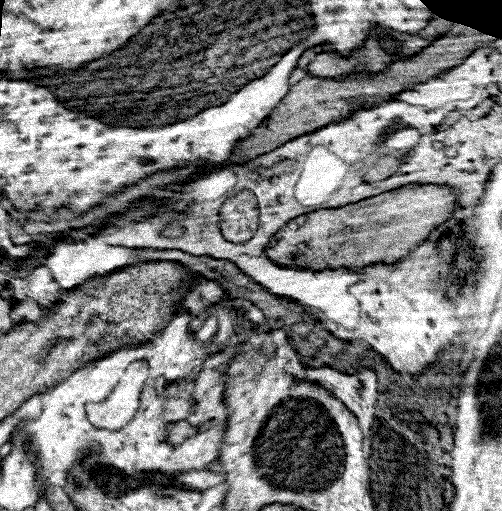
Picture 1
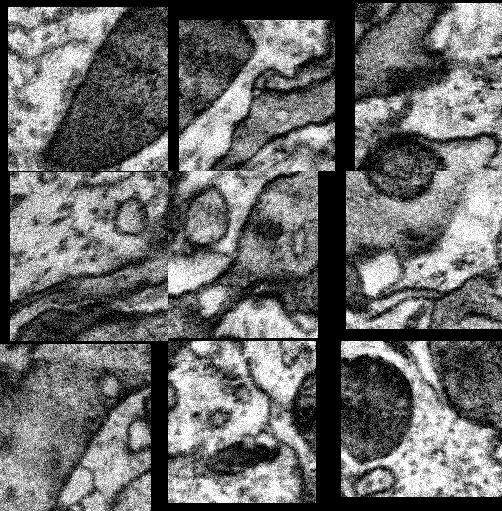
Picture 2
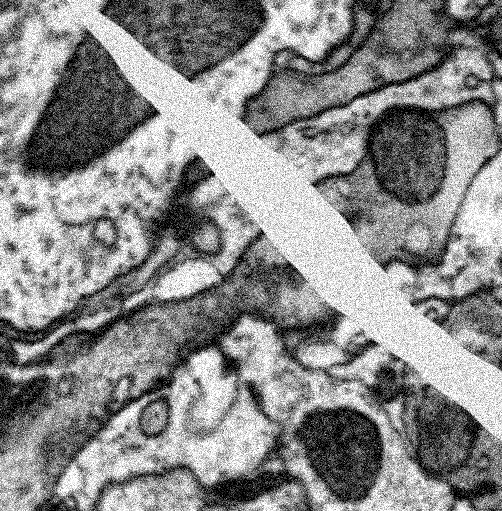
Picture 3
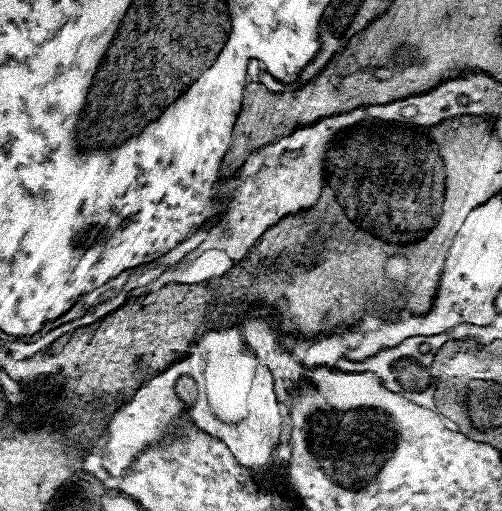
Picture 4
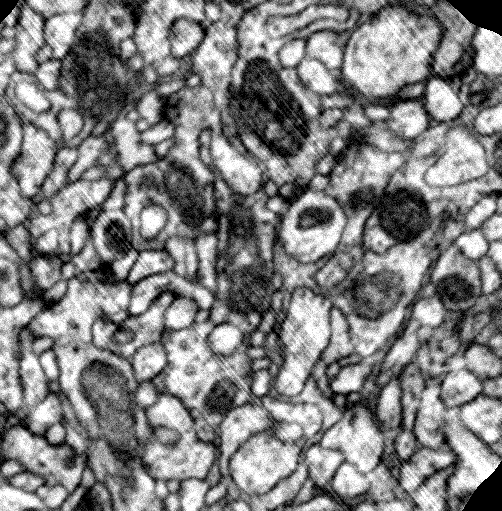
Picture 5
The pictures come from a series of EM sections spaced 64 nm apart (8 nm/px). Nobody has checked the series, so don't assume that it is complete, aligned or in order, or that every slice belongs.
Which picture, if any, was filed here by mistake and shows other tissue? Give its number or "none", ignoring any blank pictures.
5

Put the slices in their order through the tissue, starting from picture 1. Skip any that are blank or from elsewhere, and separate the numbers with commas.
1, 2, 3, 4

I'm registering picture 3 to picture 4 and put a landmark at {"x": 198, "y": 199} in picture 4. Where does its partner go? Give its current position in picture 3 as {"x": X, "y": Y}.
{"x": 169, "y": 203}

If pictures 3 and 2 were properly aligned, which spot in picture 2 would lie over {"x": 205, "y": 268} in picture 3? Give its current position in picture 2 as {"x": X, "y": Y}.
{"x": 208, "y": 257}

